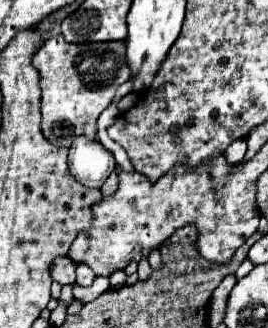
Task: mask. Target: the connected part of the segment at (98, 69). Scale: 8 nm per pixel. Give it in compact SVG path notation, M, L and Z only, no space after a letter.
M59 36L49 38L33 56L33 66L41 74L41 130L55 146L71 146L75 136L95 138L97 118L113 102L117 88L131 78L125 58L125 42L69 44Z

